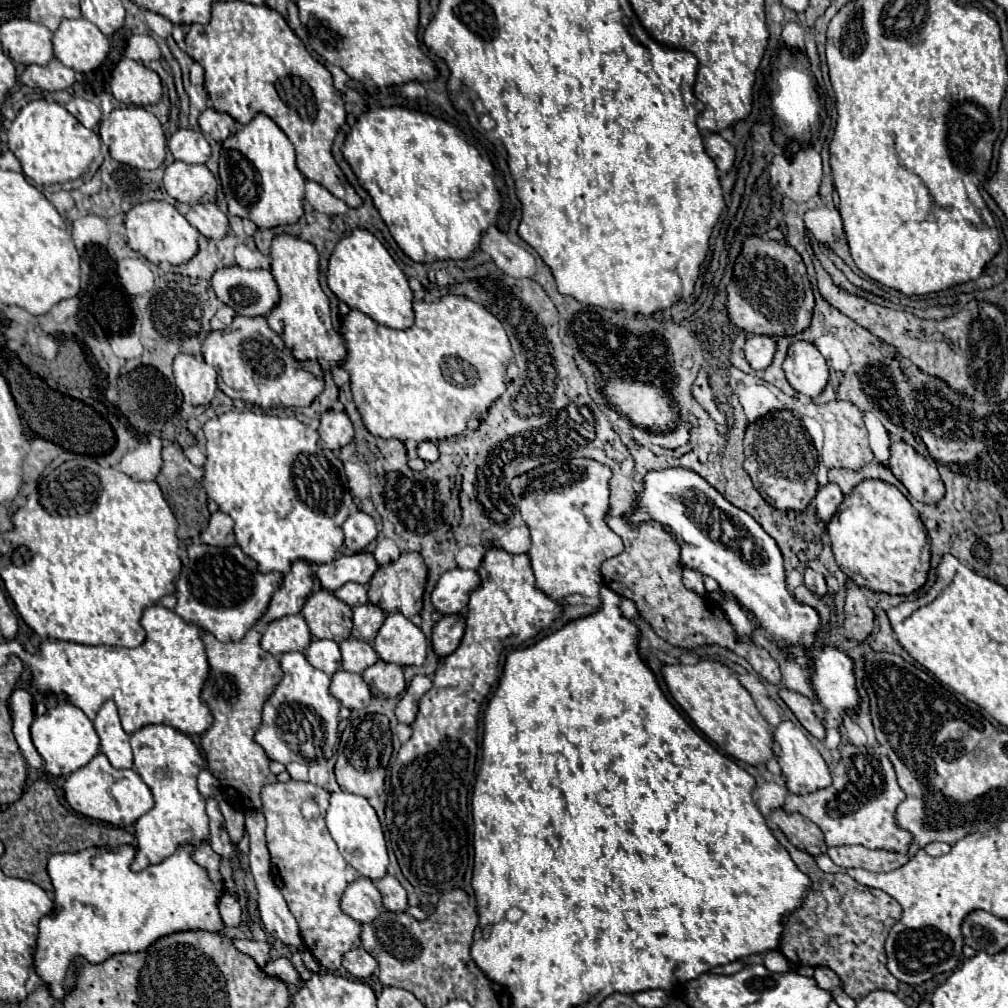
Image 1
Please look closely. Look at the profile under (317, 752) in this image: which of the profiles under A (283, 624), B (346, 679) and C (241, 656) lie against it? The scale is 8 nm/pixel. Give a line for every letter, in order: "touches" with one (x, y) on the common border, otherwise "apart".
A: touches (291, 651)
B: touches (331, 693)
C: touches (261, 713)

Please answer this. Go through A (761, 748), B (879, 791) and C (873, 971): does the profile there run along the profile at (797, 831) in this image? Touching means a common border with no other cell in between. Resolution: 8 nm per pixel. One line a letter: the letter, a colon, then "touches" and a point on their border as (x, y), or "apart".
A: apart
B: touches (811, 821)
C: touches (792, 843)

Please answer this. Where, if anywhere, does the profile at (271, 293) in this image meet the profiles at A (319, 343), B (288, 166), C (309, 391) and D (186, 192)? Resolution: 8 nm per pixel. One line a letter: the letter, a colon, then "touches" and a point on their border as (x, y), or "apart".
A: touches (277, 289)
B: apart
C: touches (251, 317)
D: apart

